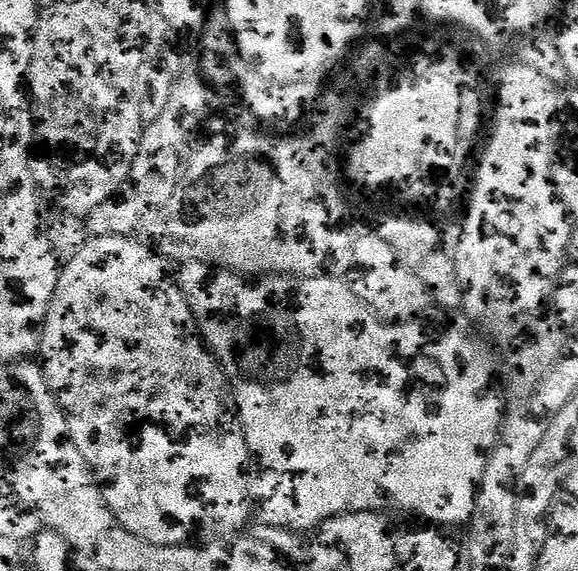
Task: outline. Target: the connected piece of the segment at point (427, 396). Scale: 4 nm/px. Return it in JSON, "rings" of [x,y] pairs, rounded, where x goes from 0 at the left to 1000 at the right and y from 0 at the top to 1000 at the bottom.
{"rings":[[[318,461],[308,471],[313,473],[304,473],[303,478],[306,499],[317,510],[324,531],[330,538],[334,557],[341,562],[343,576],[348,578],[348,592],[355,595],[356,604],[362,606],[363,618],[374,623],[375,630],[382,634],[382,644],[389,648],[389,657],[394,660],[401,681],[400,694],[407,704],[407,715],[417,741],[417,753],[424,757],[424,767],[431,778],[431,792],[436,806],[441,809],[443,820],[445,814],[452,820],[452,830],[441,835],[441,877],[443,883],[445,877],[452,883],[450,911],[457,914],[457,918],[467,919],[469,923],[483,923],[484,926],[505,926],[510,933],[526,935],[529,932],[528,926],[536,926],[536,930],[547,928],[559,914],[567,912],[569,907],[592,905],[595,898],[644,898],[647,895],[680,895],[673,891],[702,891],[708,898],[723,898],[723,902],[735,911],[730,914],[747,916],[756,923],[777,923],[770,919],[810,921],[822,895],[825,862],[832,851],[832,841],[843,818],[846,797],[860,781],[860,767],[867,764],[867,743],[874,739],[877,722],[877,708],[874,709],[872,699],[860,690],[858,681],[858,674],[863,674],[862,634],[849,616],[848,599],[841,595],[817,567],[734,569],[734,560],[728,559],[696,562],[692,566],[668,566],[644,548],[635,538],[635,531],[628,531],[628,524],[621,524],[621,517],[614,517],[614,510],[604,499],[602,490],[590,487],[588,492],[588,483],[583,482],[564,482],[559,485],[488,485],[484,482],[467,482],[446,490],[443,496],[433,496],[426,487],[407,478],[394,475],[370,476],[363,466],[353,464],[351,461]]]}

